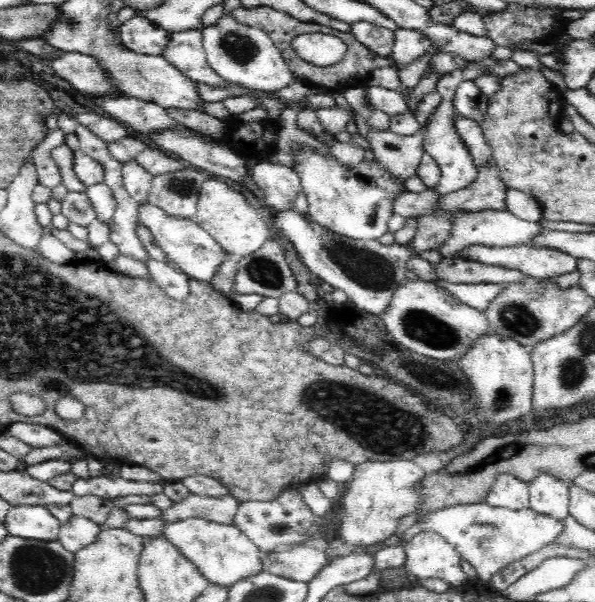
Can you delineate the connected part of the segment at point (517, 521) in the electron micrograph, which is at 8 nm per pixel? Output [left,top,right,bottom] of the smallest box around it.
[398,502,563,582]

